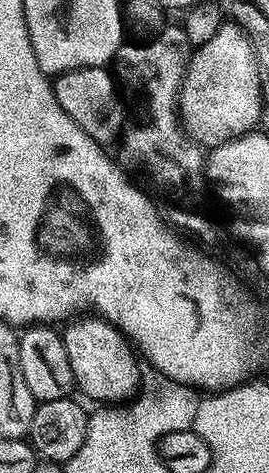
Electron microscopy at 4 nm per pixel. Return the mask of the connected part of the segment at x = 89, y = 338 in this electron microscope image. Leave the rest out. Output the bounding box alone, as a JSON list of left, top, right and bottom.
[61,317,139,399]

